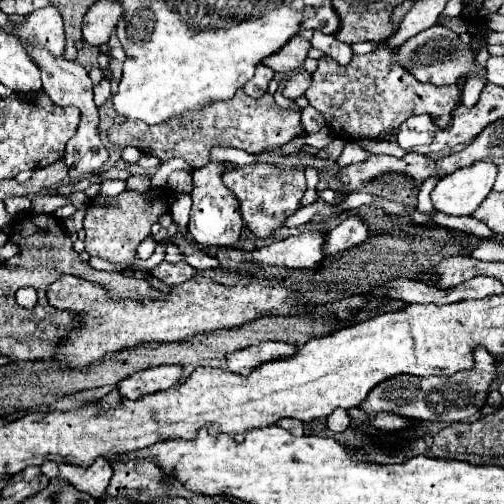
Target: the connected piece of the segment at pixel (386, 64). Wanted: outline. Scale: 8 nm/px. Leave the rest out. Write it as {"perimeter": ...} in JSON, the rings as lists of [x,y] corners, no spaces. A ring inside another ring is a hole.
{"perimeter":[[[385,46],[385,48],[369,52],[369,54],[353,56],[347,66],[341,66],[339,62],[331,60],[329,56],[319,58],[319,66],[313,72],[313,82],[311,82],[309,90],[305,92],[305,96],[307,96],[309,104],[325,116],[327,126],[331,128],[331,132],[337,138],[361,140],[361,138],[379,136],[381,132],[391,132],[391,130],[399,128],[407,118],[411,118],[415,114],[433,114],[433,122],[439,128],[449,126],[451,112],[459,104],[459,88],[457,86],[435,86],[431,82],[423,84],[423,82],[415,80],[415,76],[411,76],[411,72],[407,72],[407,68],[403,68],[399,64],[399,60],[395,60],[397,54],[399,54],[399,48]]]}

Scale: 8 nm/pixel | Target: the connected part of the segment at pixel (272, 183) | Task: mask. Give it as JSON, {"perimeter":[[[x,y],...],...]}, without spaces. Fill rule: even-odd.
{"perimeter":[[[229,162],[223,172],[223,184],[237,196],[243,220],[257,240],[267,240],[275,230],[283,228],[285,220],[301,208],[301,198],[307,190],[303,166],[285,168],[265,162],[255,162],[251,166],[235,166]]]}

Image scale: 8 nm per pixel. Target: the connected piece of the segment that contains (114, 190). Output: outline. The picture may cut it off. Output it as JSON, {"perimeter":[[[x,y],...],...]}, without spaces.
{"perimeter":[[[103,180],[101,182],[101,194],[115,196],[125,190],[125,180]]]}

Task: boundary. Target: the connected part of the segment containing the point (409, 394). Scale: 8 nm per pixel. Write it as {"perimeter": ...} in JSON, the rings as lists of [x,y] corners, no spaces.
{"perimeter":[[[475,348],[475,368],[455,372],[455,376],[445,378],[417,378],[417,376],[393,376],[391,380],[383,380],[383,384],[377,384],[359,408],[369,418],[375,418],[379,412],[397,414],[403,418],[415,418],[415,420],[427,420],[427,422],[463,422],[471,420],[479,408],[485,406],[487,400],[487,388],[495,376],[495,366],[491,360],[491,354],[483,348]]]}

